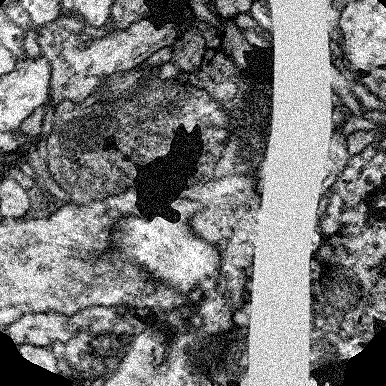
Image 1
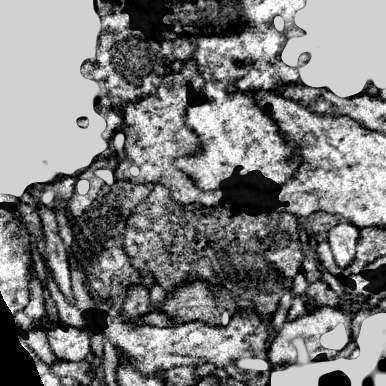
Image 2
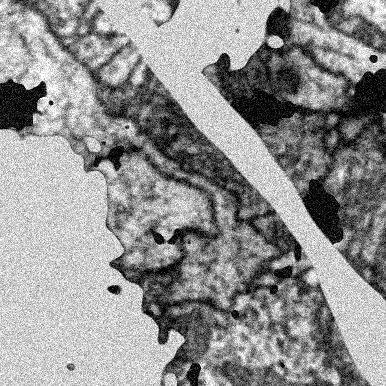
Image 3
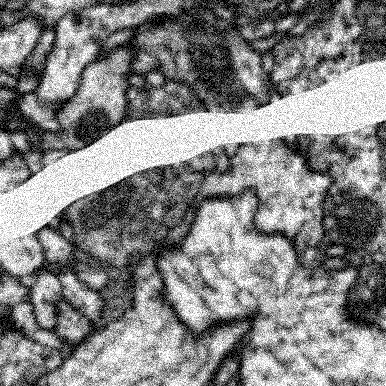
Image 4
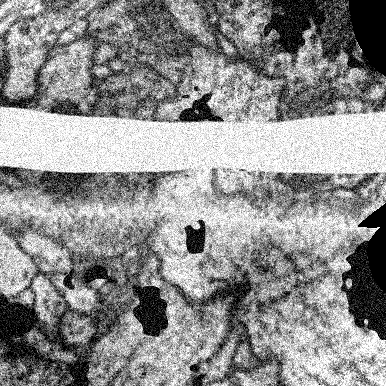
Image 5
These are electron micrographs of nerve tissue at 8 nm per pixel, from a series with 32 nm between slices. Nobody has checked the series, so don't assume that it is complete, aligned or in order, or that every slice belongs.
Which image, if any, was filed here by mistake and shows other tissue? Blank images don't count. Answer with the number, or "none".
none

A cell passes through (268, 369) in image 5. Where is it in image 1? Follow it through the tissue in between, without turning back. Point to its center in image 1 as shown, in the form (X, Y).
(88, 366)

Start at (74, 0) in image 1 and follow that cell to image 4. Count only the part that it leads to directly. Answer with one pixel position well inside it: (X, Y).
(12, 48)

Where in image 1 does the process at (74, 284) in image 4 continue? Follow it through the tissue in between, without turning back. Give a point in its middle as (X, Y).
(14, 202)

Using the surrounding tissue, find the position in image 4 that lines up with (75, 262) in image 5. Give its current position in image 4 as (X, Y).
(80, 260)

